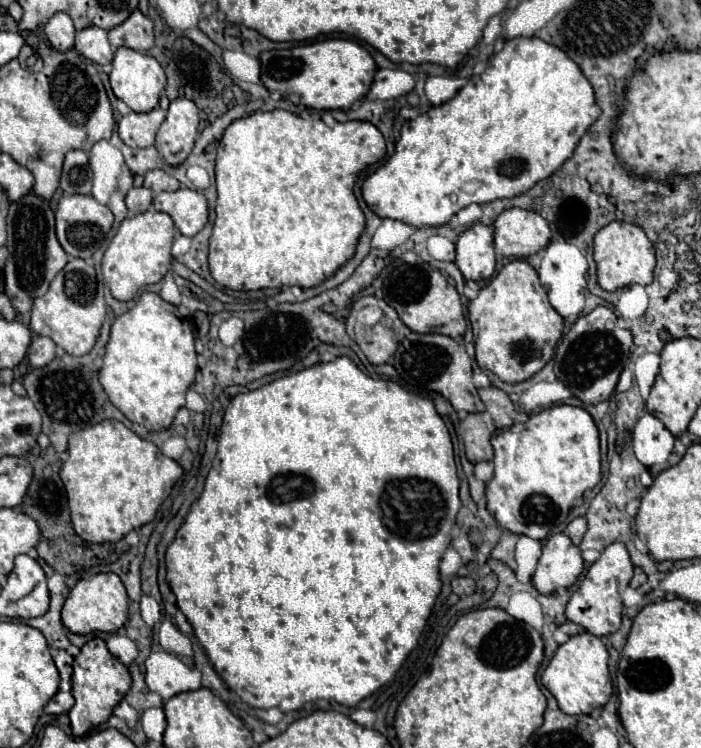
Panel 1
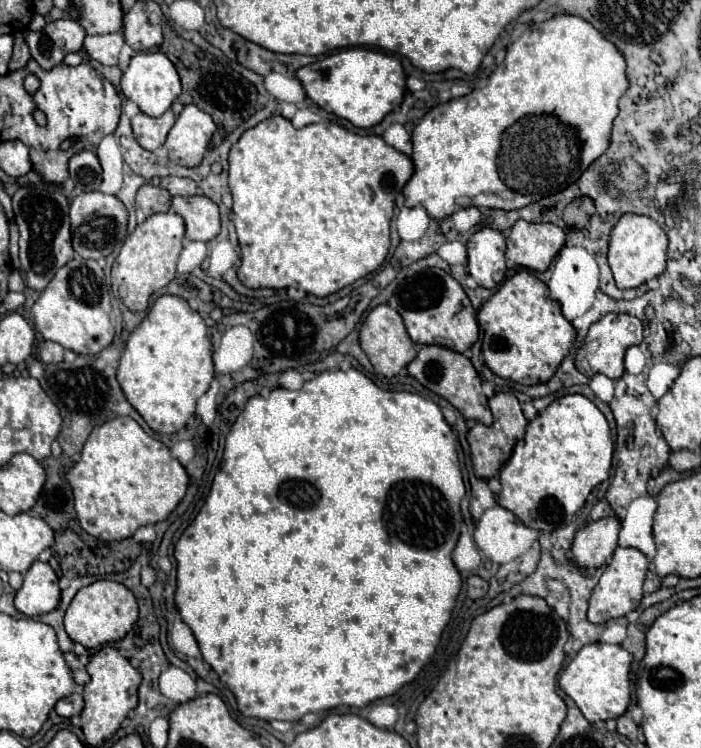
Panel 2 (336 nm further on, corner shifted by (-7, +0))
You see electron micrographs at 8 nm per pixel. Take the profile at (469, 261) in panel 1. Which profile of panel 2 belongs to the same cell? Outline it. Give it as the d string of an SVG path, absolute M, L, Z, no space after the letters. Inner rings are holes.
M481 228L467 242L469 274L483 288L497 288L505 278L505 236L499 230Z

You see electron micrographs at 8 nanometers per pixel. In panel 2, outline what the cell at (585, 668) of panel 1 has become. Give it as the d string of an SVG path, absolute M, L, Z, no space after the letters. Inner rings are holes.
M603 642L587 644L561 672L559 686L569 698L575 700L575 704L589 722L619 718L621 714L625 714L631 698L631 688L629 688L631 662L633 656L623 646L603 644Z

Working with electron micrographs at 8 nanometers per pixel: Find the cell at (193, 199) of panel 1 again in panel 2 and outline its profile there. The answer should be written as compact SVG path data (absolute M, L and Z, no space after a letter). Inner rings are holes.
M175 196L171 210L185 220L185 238L209 242L219 234L219 206L207 196Z

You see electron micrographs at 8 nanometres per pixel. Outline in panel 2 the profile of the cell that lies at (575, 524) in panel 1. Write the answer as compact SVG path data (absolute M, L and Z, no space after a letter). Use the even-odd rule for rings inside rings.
M599 500L595 506L593 506L593 510L591 510L591 514L589 514L589 520L601 520L603 516L611 516L613 514L613 508L607 504L607 500Z

